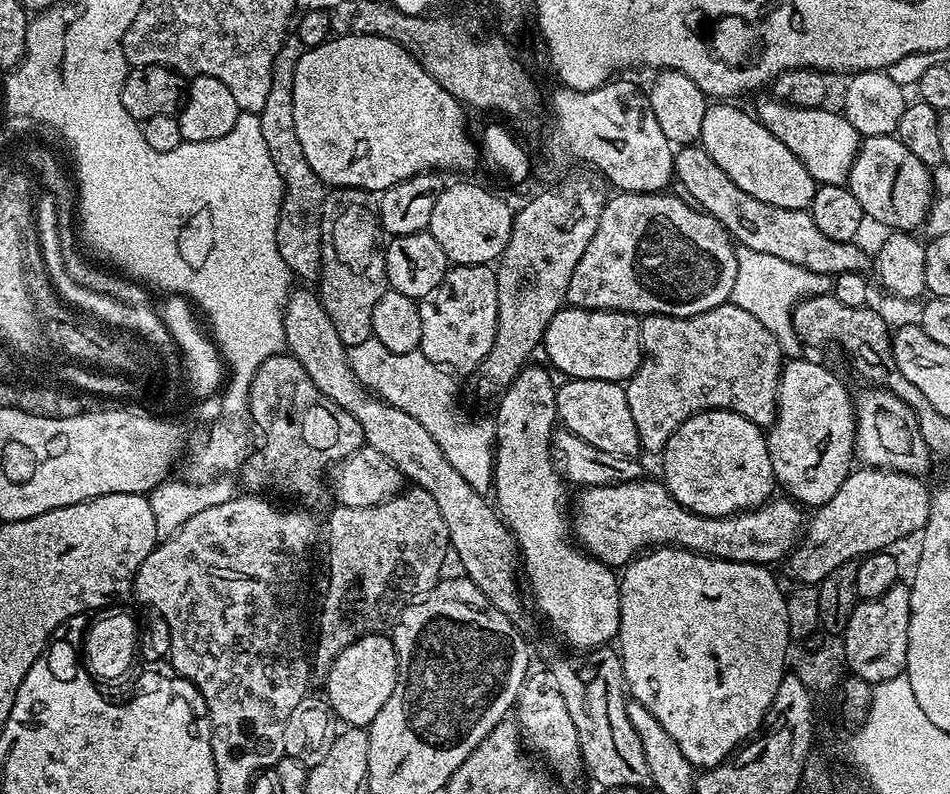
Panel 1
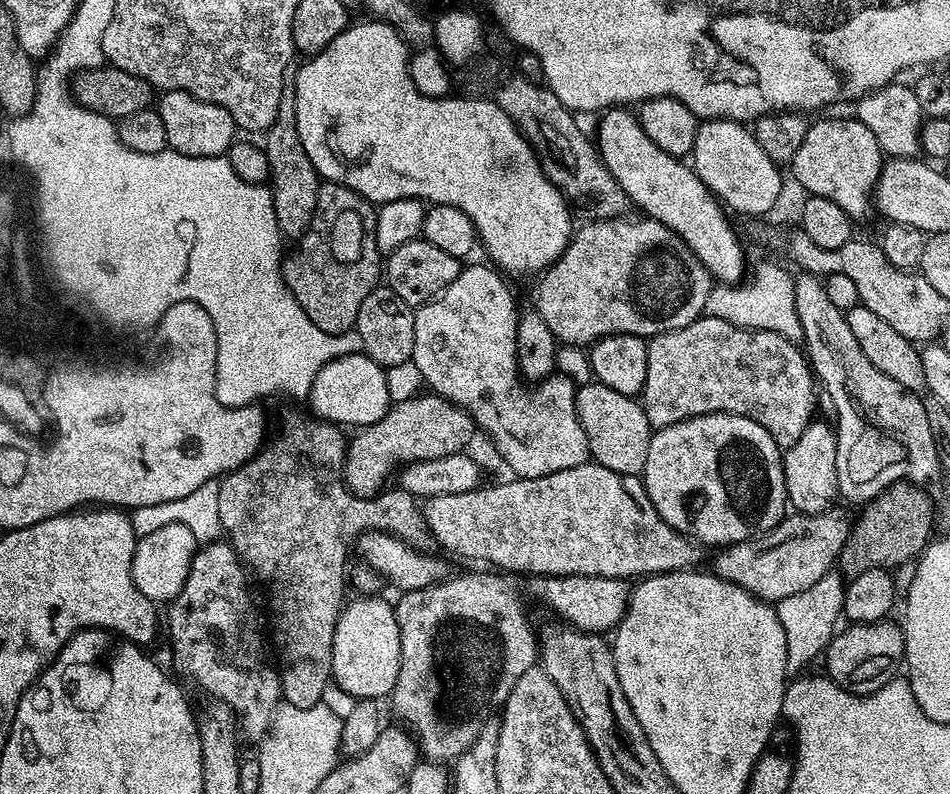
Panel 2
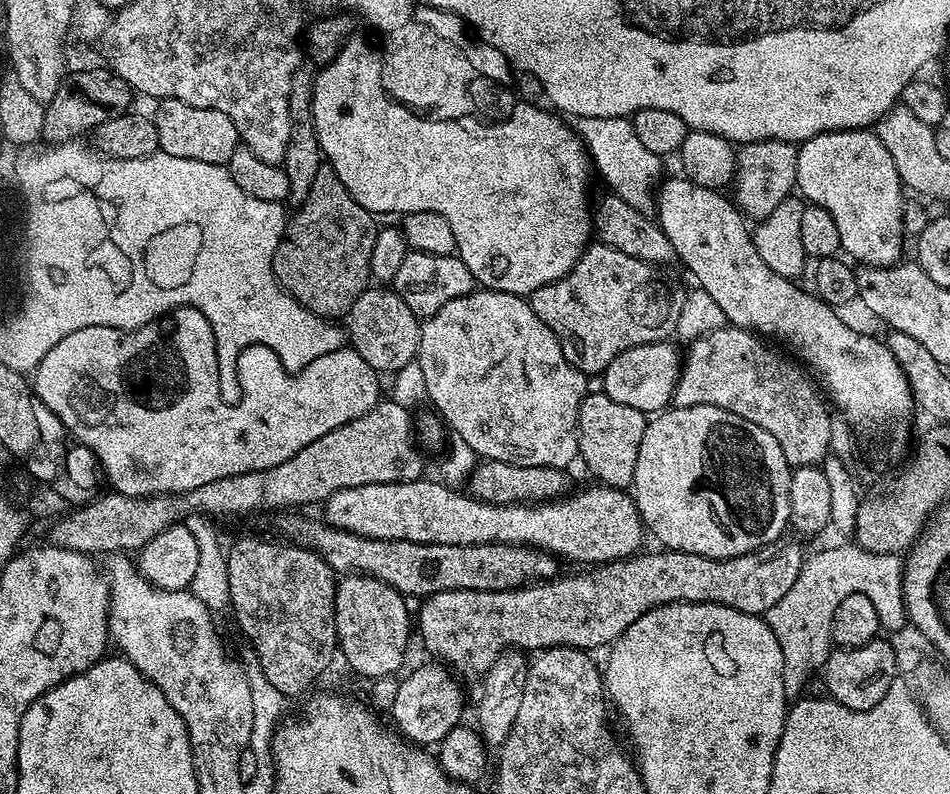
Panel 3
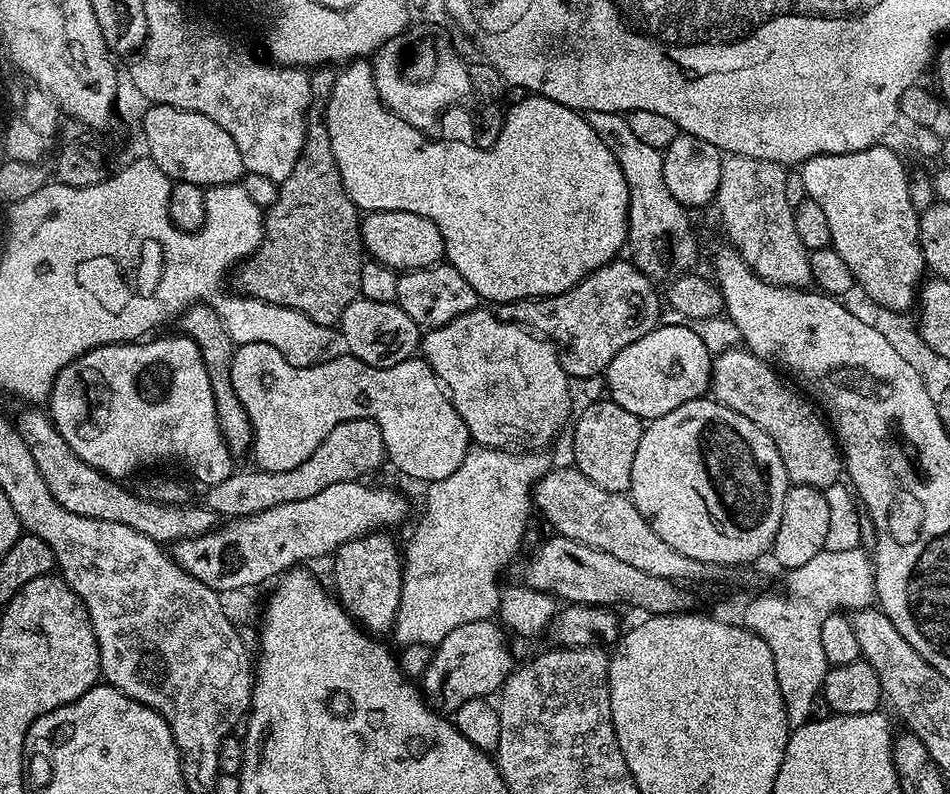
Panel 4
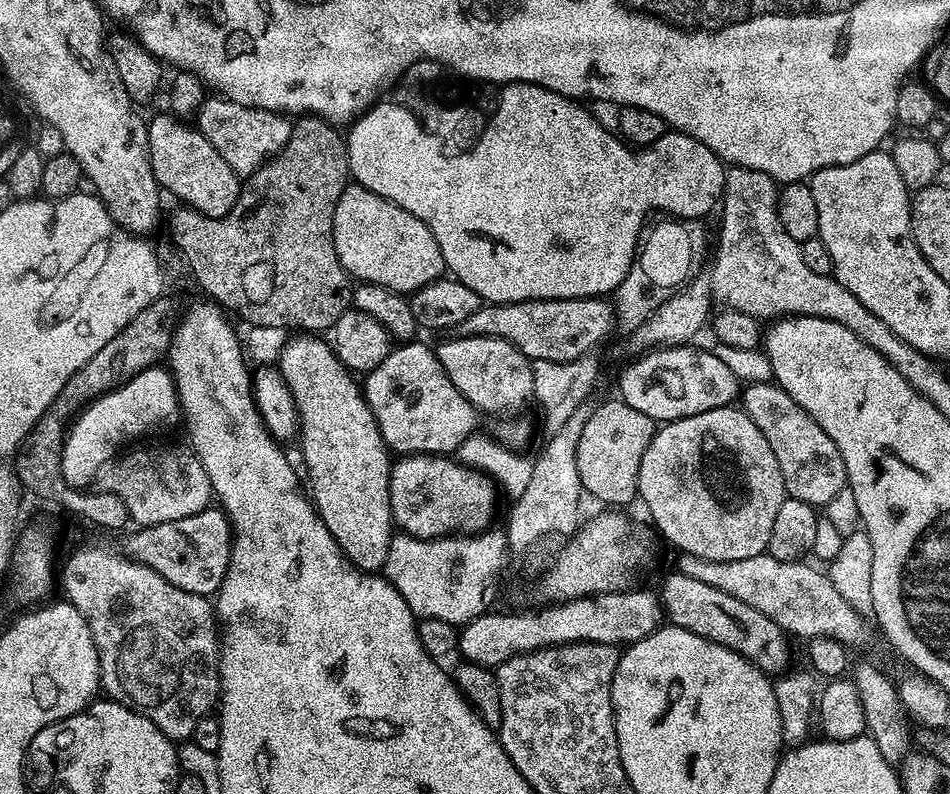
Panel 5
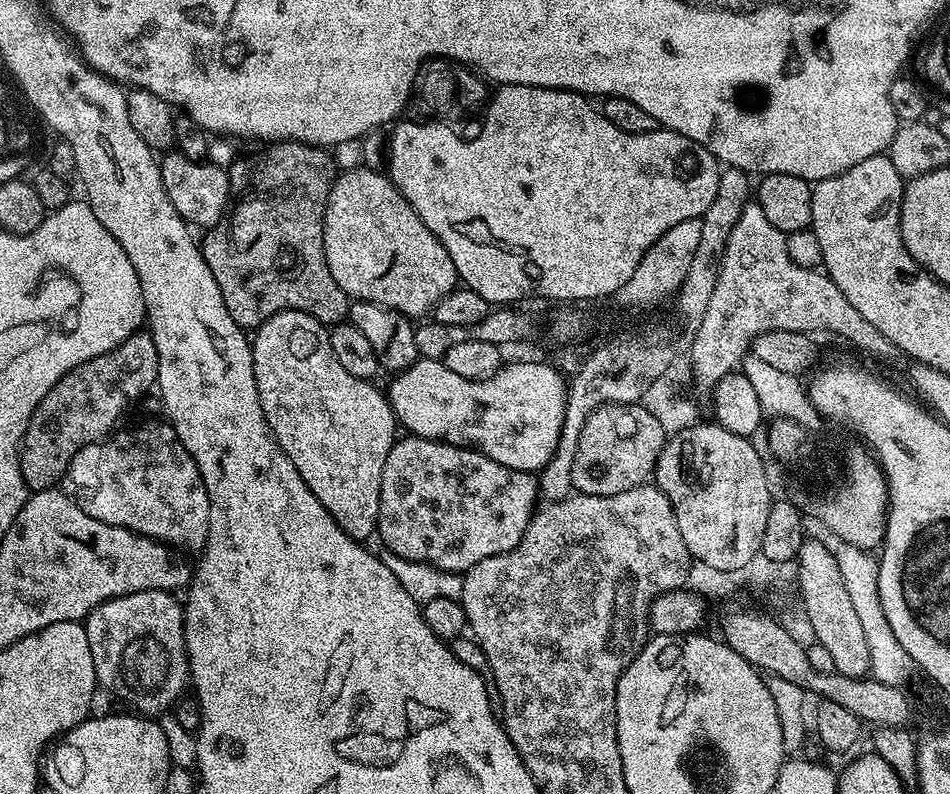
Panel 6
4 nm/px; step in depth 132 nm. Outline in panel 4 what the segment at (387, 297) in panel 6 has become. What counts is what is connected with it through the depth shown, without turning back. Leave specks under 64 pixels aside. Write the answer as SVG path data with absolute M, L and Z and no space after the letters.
M398 210L369 212L360 225L360 237L364 239L364 251L371 259L395 268L397 273L429 268L445 259L444 243L438 226L434 226L430 218L422 218L422 214Z

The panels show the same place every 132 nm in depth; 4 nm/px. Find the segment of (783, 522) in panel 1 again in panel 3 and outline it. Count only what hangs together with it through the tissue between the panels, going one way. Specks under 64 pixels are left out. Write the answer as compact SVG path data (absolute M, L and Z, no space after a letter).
M421 478L411 480L410 482L386 482L385 484L371 484L370 486L350 486L350 490L338 490L331 498L323 501L324 508L323 519L329 525L338 530L344 530L350 534L356 534L362 538L374 538L375 540L405 540L406 542L418 542L419 544L527 544L529 548L541 548L544 552L550 552L553 556L563 560L573 560L580 566L599 566L608 564L612 560L625 560L627 556L635 556L645 547L644 536L646 529L642 518L636 509L636 502L631 495L623 488L608 488L605 484L599 482L593 483L593 488L584 488L581 492L573 491L571 494L565 494L559 500L546 500L542 504L487 504L477 500L471 494L463 494L455 487L447 483L439 484L436 480Z

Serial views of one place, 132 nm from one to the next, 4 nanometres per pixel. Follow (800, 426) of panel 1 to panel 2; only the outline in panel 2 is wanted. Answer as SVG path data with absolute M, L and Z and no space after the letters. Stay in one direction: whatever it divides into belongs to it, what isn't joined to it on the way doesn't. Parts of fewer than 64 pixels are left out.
M820 418L802 430L802 436L794 446L783 453L784 461L784 495L787 503L792 504L797 513L813 516L819 512L829 511L832 503L838 500L838 462L836 461L836 434L831 423Z

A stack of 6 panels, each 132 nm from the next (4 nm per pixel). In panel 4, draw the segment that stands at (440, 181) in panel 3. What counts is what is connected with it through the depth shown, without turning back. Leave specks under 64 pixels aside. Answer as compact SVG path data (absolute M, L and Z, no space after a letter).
M361 58L345 63L337 71L333 93L330 94L330 100L325 108L324 125L330 134L330 146L334 149L334 162L338 162L338 174L342 174L342 186L346 194L350 194L350 198L356 203L361 213L398 210L410 214L422 214L422 218L430 218L430 222L434 222L434 226L438 226L442 234L447 263L453 264L458 274L462 274L462 278L466 278L466 282L474 286L481 301L493 300L493 305L499 306L508 304L512 300L527 300L530 296L557 296L570 290L576 284L580 284L591 272L598 270L604 264L609 264L611 260L617 259L625 251L628 238L629 177L622 174L606 142L602 142L602 138L594 134L587 115L562 106L550 98L530 94L524 101L511 105L503 113L502 123L495 133L496 141L489 148L472 148L466 146L463 140L429 138L414 126L406 123L401 116L391 112L380 100L372 77L371 63Z

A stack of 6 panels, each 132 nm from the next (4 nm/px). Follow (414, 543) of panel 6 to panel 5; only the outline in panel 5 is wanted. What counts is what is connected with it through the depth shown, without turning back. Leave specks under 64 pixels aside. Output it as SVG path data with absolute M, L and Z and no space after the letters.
M404 454L397 460L400 461L392 464L390 474L390 510L393 525L403 535L423 540L437 540L439 536L475 534L493 527L498 485L491 476L481 472L479 468L469 468L468 465L461 464L459 459L448 454L443 456Z

